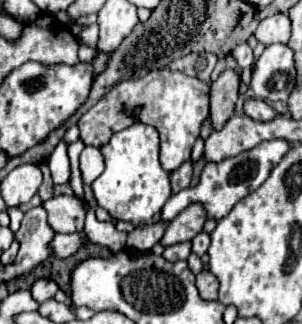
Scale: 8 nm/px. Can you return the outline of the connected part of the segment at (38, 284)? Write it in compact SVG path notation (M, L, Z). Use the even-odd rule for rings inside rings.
M37 279L37 281L33 283L33 287L31 287L31 293L33 293L35 301L43 303L43 301L51 299L51 297L57 293L57 289L59 289L59 287L57 287L55 281L51 281L51 279Z

